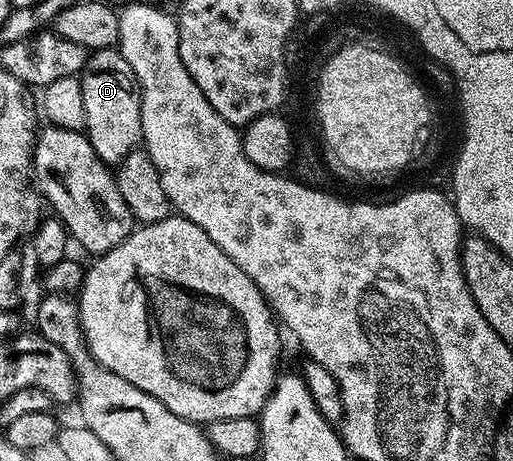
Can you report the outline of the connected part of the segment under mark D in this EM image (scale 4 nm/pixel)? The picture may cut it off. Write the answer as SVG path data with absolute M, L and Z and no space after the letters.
M106 47L90 52L78 81L81 85L81 98L85 101L87 140L103 163L118 165L140 146L143 138L139 83L135 80L133 69L118 49Z

